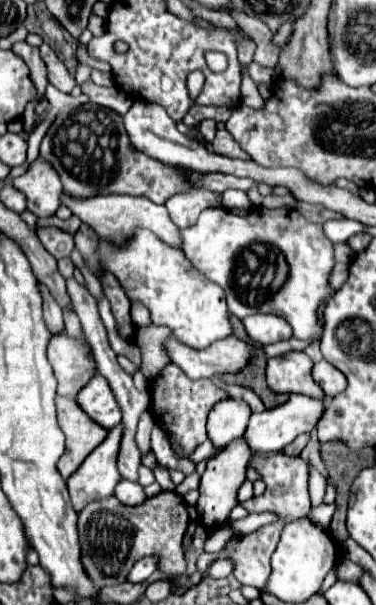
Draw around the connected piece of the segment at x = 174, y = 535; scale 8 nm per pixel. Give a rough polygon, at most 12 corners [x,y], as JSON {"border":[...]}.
{"border":[[115,495],[79,513],[81,559],[97,587],[159,557],[183,575],[187,503]]}

